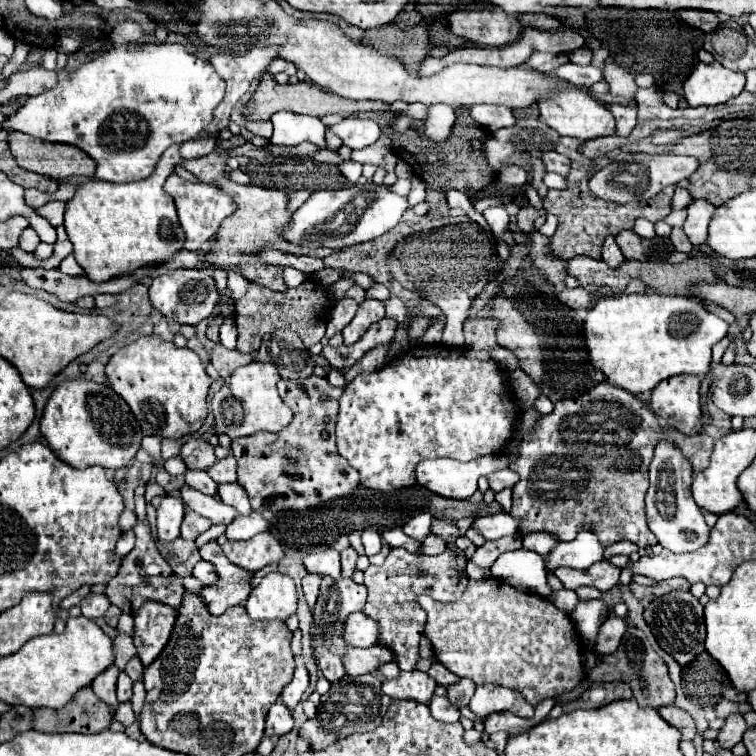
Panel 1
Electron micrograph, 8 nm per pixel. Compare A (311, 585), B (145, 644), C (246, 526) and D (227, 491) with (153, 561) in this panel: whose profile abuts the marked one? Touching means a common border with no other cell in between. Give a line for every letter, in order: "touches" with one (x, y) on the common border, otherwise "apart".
A: apart
B: touches (157, 602)
C: apart
D: apart

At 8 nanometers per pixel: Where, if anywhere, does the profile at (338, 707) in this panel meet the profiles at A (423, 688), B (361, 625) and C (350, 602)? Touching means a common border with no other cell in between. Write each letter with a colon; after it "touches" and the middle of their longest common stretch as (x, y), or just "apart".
A: touches (384, 692)
B: apart
C: touches (331, 683)

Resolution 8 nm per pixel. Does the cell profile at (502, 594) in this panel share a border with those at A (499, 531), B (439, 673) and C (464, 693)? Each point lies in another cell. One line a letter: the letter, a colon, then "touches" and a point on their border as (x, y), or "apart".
A: apart
B: touches (448, 669)
C: touches (469, 679)

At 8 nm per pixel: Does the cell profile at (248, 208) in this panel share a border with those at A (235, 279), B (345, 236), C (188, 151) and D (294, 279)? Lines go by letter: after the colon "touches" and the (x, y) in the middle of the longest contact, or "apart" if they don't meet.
A: touches (239, 272)
B: touches (284, 238)
C: touches (199, 157)
D: touches (284, 278)

